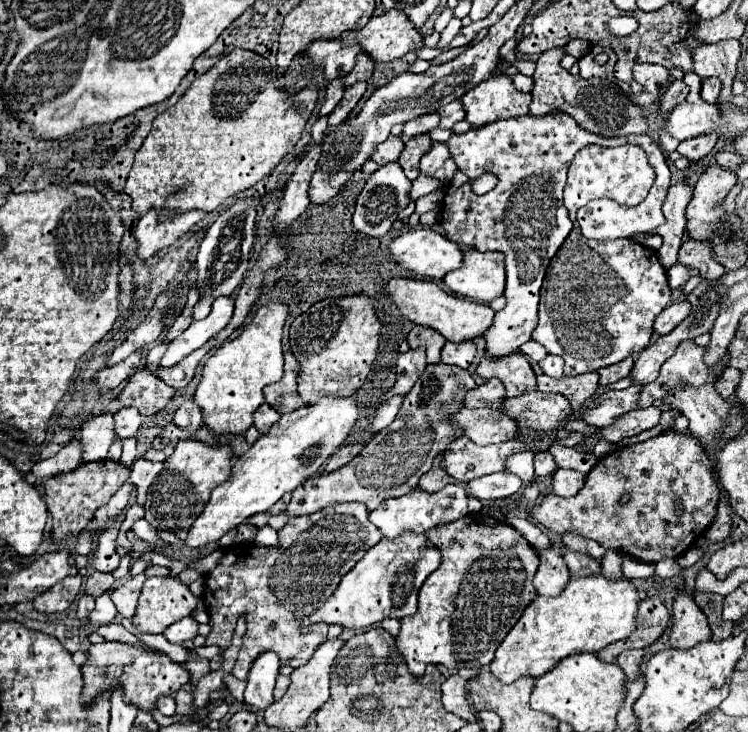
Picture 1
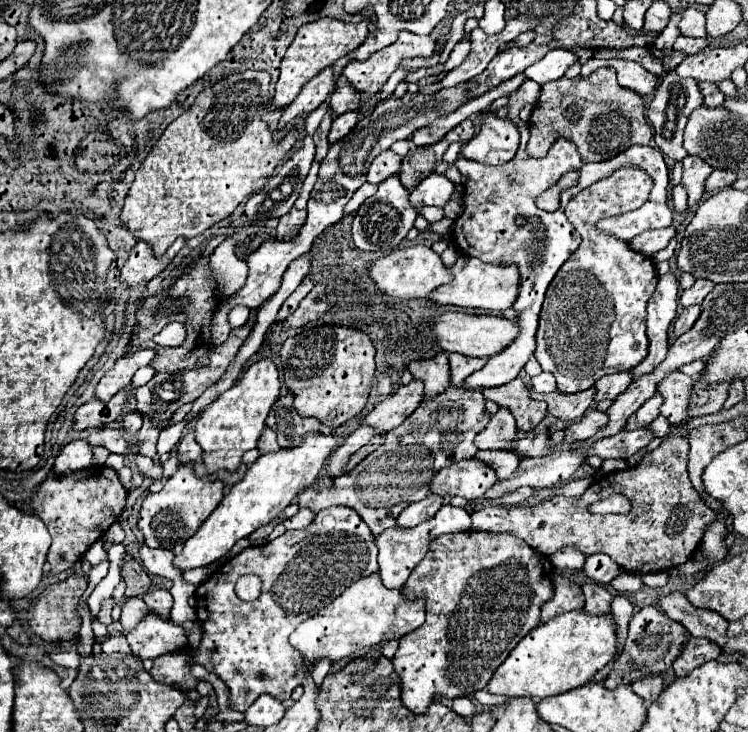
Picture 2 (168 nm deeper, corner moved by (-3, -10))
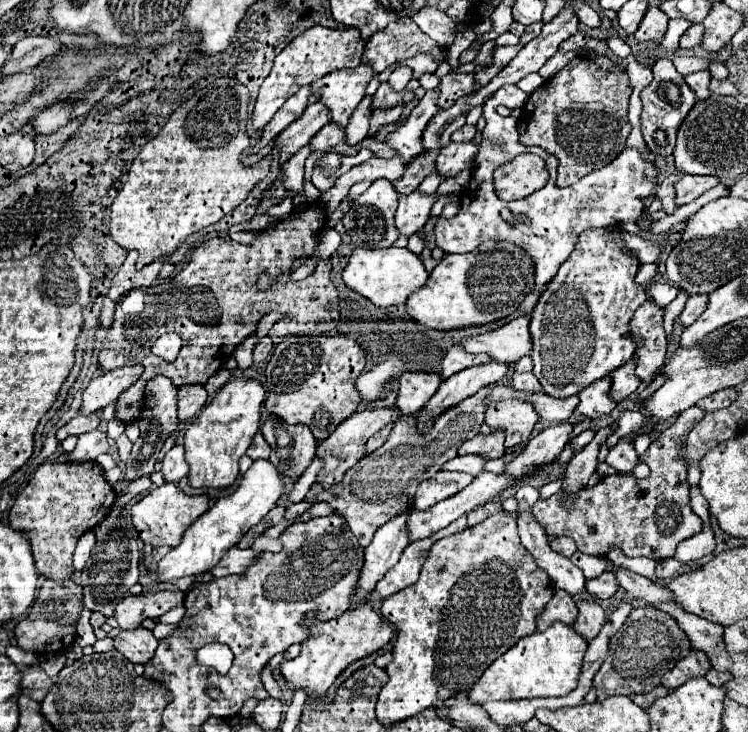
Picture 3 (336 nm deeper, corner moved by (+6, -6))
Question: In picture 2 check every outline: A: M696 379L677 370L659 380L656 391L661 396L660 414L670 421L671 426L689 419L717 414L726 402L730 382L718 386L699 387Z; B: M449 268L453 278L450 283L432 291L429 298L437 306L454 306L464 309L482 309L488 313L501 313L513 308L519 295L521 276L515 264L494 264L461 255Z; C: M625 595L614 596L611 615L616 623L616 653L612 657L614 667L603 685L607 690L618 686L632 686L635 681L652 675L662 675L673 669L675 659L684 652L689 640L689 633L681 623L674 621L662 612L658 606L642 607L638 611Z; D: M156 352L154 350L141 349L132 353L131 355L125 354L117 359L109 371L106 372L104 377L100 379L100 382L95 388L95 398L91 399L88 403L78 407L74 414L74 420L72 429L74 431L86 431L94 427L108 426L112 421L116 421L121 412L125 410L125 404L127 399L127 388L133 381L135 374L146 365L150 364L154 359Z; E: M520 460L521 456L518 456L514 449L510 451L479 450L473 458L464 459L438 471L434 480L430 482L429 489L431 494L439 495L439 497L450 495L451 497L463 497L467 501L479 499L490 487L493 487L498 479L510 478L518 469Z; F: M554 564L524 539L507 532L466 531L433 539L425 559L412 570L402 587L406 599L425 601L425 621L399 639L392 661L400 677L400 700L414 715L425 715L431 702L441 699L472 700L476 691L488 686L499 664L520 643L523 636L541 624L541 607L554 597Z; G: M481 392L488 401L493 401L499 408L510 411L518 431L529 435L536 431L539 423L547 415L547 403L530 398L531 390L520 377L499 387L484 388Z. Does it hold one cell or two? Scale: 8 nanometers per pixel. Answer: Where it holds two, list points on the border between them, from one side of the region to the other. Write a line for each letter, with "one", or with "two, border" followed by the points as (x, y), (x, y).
A: two, border (697, 384), (692, 389), (694, 394), (687, 405), (686, 413), (690, 418)
B: one
C: two, border (636, 611), (629, 618), (623, 648), (616, 660)
D: two, border (126, 390), (118, 391), (106, 401), (98, 401), (94, 398)
E: two, border (472, 458), (489, 466), (498, 478)
F: one
G: one

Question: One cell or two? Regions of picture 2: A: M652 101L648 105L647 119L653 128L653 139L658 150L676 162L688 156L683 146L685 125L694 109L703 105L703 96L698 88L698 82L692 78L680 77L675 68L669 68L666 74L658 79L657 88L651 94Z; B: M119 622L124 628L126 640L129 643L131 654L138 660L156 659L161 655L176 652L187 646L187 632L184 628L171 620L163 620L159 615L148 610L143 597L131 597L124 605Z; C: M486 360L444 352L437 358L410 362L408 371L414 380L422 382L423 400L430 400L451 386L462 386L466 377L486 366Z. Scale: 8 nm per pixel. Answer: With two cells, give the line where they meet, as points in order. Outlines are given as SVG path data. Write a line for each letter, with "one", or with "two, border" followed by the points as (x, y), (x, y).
A: one
B: two, border (149, 611), (135, 627), (125, 634)
C: two, border (449, 354), (448, 365), (451, 385)

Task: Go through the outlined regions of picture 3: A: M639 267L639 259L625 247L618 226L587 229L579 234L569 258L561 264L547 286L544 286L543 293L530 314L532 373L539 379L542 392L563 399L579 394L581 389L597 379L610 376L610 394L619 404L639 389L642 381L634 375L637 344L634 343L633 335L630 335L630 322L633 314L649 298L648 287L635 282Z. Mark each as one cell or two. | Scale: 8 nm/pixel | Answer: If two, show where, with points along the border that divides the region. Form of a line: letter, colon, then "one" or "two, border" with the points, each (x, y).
A: two, border (635, 354), (619, 366), (611, 376)

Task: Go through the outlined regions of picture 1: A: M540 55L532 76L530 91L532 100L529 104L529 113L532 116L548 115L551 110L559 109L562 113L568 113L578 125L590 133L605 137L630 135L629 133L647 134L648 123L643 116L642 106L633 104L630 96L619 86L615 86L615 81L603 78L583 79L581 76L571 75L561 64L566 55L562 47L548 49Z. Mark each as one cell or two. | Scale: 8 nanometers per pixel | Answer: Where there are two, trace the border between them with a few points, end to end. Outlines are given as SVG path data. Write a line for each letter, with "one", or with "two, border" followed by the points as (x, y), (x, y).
A: one

